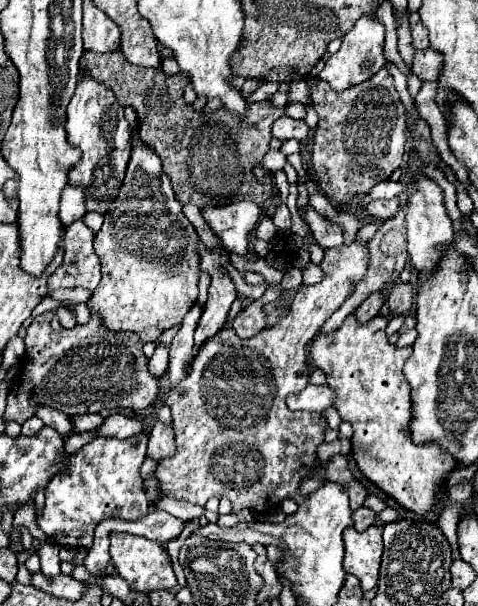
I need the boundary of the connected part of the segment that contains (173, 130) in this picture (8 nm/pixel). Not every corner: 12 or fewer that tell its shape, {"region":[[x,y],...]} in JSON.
{"region":[[121,49],[85,51],[81,71],[137,111],[183,205],[273,193],[251,169],[283,107],[243,119],[185,105],[183,73]]}

